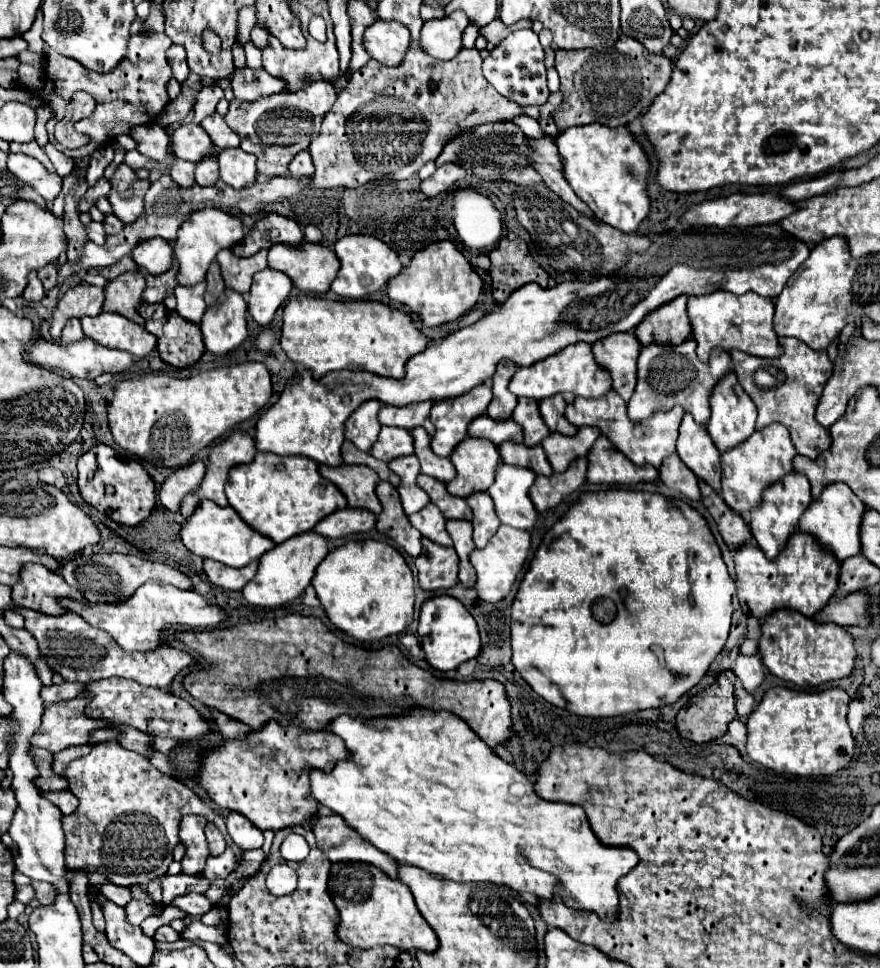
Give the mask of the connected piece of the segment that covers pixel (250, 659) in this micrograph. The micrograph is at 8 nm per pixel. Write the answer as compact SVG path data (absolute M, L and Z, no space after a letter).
M288 615L284 619L278 619L278 621L258 621L258 623L244 623L244 625L236 625L236 627L226 627L226 629L214 629L214 631L176 631L174 633L174 639L180 641L182 645L188 645L192 651L196 651L208 667L204 667L202 671L194 671L190 675L184 677L184 689L194 697L198 699L200 703L204 703L206 707L210 709L218 709L222 713L226 713L228 717L236 719L236 721L242 721L246 723L248 727L252 729L260 729L266 721L274 719L282 725L296 725L300 729L312 729L312 731L320 731L320 729L326 729L326 725L340 717L340 715L350 715L350 717L382 717L382 715L396 715L396 713L402 713L404 709L412 707L412 705L422 705L422 707L430 707L430 709L448 709L452 713L456 713L460 719L464 719L468 723L468 727L480 735L480 739L486 741L488 747L494 747L494 745L502 745L508 737L510 737L510 703L506 699L506 691L504 691L504 685L494 681L494 679L484 679L484 681L452 681L452 679L438 679L434 677L430 671L426 669L420 669L416 665L412 665L404 655L402 651L396 647L396 645L386 645L378 651L366 651L366 649L360 649L356 645L350 645L346 643L338 633L330 631L318 617L304 617L304 615Z

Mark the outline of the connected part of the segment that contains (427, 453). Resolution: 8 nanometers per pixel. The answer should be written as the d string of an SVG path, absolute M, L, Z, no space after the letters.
M416 427L412 431L414 437L414 449L416 449L416 457L420 459L420 473L434 477L438 481L452 481L456 475L454 465L450 463L450 459L442 459L438 455L434 455L432 447L430 447L430 437L422 427Z

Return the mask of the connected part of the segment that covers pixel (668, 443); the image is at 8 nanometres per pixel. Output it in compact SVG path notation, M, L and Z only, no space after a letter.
M610 391L602 399L574 399L574 403L566 407L566 419L574 427L584 425L598 427L616 445L616 449L622 451L634 465L652 465L652 467L660 467L662 459L676 453L676 439L682 415L684 415L682 407L674 407L668 413L654 413L650 419L634 423L626 415L626 403L614 391Z

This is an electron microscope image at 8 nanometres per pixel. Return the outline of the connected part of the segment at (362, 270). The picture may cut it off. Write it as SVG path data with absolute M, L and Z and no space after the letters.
M348 235L336 241L334 251L342 263L336 279L332 281L332 291L344 299L364 299L370 293L384 291L388 281L402 271L398 255L380 239L372 235Z

